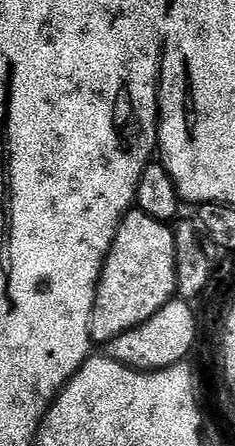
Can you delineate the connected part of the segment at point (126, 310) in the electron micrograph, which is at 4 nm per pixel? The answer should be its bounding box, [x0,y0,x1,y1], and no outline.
[90,210,176,346]

